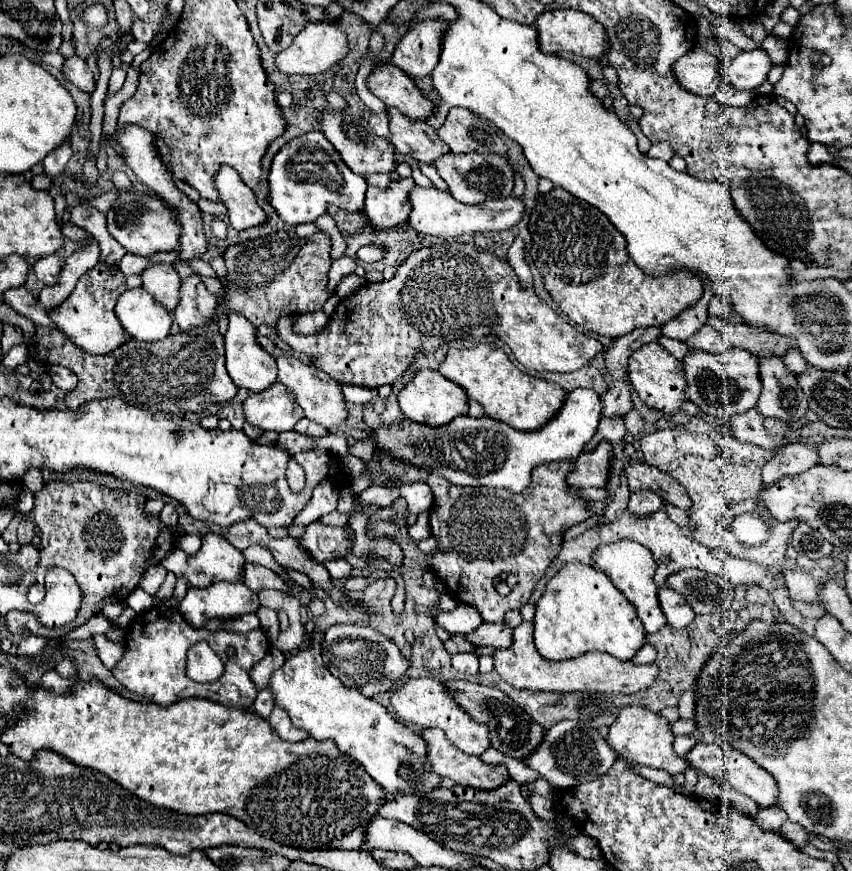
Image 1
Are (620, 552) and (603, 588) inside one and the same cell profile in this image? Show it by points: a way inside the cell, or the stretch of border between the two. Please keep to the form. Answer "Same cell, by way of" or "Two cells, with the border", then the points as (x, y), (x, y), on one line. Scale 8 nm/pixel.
Two cells, with the border (593, 565), (599, 571), (606, 573), (612, 584), (632, 603), (638, 618), (640, 618), (644, 625), (647, 635)

